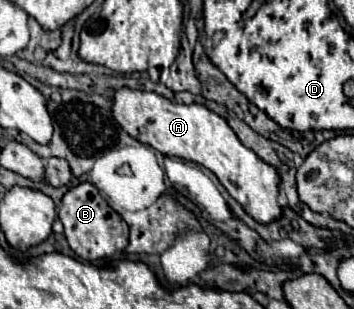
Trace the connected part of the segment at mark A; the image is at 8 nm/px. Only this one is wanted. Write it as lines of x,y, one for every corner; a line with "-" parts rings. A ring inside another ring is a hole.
120,88
112,96
114,120
138,142
152,146
166,156
178,156
182,160
196,162
212,170
228,194
242,204
246,214
266,224
280,218
282,208
278,204
278,174
276,170
248,150
228,122
208,110
202,104
176,104
156,92

